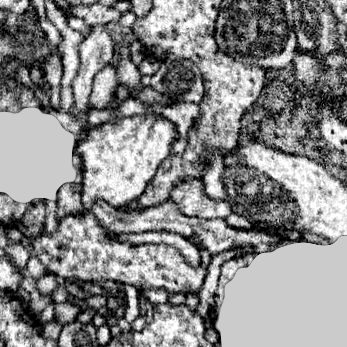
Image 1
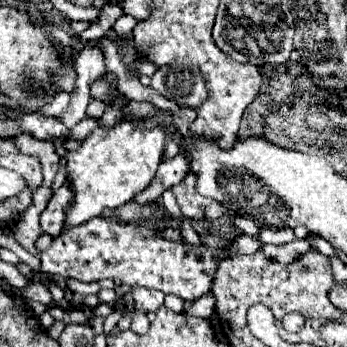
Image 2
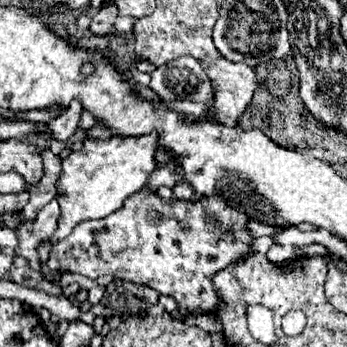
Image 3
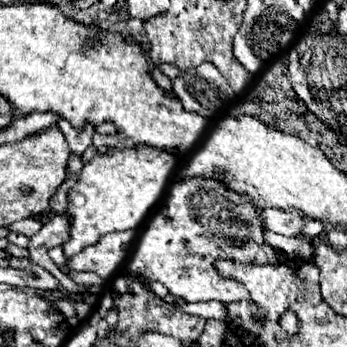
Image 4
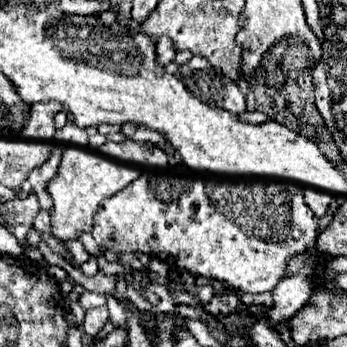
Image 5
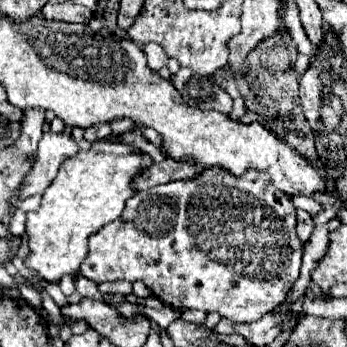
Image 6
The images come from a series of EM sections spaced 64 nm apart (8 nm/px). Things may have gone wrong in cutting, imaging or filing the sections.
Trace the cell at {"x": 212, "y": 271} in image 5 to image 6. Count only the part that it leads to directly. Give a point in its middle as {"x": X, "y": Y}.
{"x": 226, "y": 244}

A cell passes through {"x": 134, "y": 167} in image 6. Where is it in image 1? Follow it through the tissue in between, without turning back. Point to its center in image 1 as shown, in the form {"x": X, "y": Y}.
{"x": 119, "y": 160}

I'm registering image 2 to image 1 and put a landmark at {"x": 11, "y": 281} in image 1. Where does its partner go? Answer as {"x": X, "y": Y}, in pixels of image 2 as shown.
{"x": 9, "y": 284}

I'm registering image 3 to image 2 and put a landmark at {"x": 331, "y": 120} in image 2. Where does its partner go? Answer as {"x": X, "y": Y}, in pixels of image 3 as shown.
{"x": 328, "y": 125}

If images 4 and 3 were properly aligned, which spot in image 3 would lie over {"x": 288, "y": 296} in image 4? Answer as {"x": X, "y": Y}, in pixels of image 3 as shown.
{"x": 292, "y": 298}

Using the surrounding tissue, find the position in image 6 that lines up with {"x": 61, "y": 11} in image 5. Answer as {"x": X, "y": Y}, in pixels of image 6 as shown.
{"x": 46, "y": 18}

